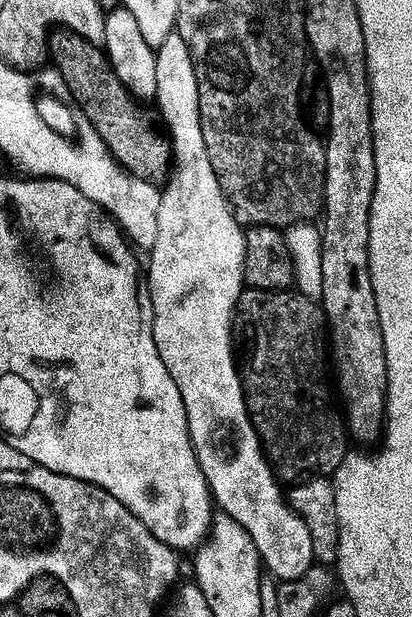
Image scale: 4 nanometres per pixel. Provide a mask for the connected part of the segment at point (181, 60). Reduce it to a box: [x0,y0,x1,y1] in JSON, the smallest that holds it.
[146,32,317,583]

